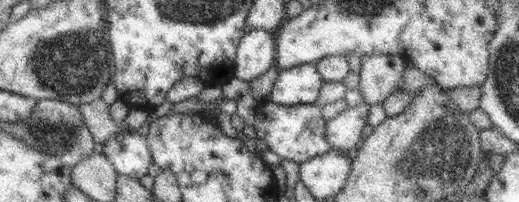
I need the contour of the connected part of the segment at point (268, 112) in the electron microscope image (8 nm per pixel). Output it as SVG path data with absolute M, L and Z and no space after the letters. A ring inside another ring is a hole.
M267 100L267 103L259 109L259 129L269 149L277 152L277 155L295 161L299 164L309 161L315 156L331 153L333 146L327 140L327 123L324 118L323 107L318 103L299 105L279 105Z

